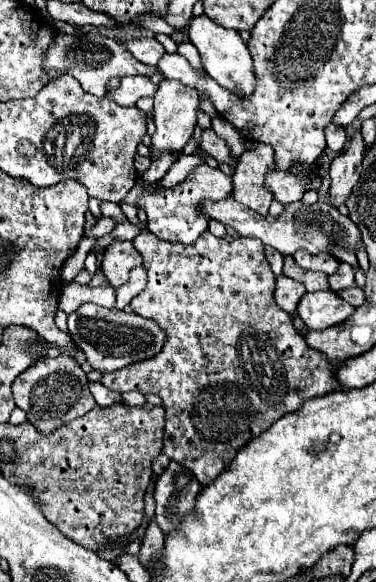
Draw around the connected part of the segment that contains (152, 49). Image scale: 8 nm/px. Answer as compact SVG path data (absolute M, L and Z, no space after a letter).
M133 38L133 40L119 40L139 62L155 66L159 62L159 56L165 54L163 46L155 38Z

